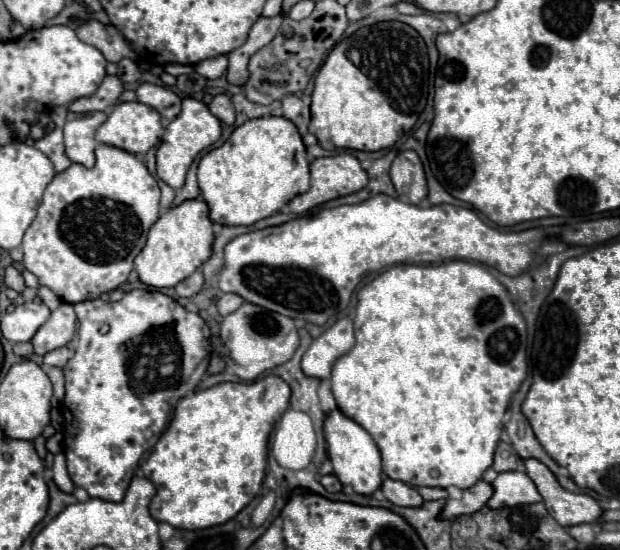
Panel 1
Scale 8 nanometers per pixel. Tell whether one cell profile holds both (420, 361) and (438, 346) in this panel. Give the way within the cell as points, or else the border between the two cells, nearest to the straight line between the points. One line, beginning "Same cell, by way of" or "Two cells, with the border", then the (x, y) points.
Same cell, by way of (426, 355)

